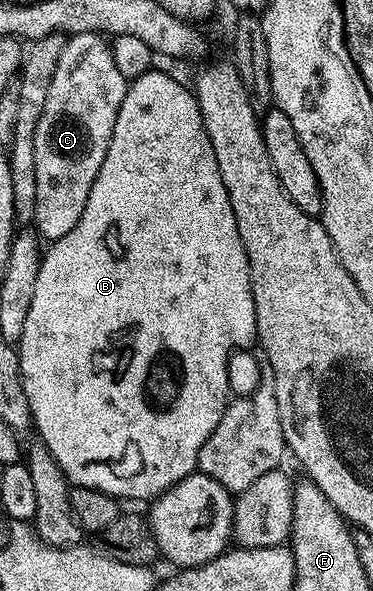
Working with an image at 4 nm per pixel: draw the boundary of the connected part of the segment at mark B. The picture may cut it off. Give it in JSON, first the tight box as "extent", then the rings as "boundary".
{"extent":[17,71,255,503],"boundary":[[[152,71],[134,78],[127,86],[127,94],[121,103],[121,111],[117,111],[117,123],[113,123],[113,139],[109,143],[109,151],[105,151],[105,163],[101,163],[101,171],[97,171],[97,179],[93,179],[89,199],[85,199],[85,211],[81,211],[81,219],[77,219],[77,224],[73,227],[73,231],[69,231],[69,235],[61,235],[61,239],[50,242],[46,246],[37,271],[37,283],[33,283],[33,299],[29,303],[29,315],[25,315],[25,331],[21,331],[19,336],[17,352],[19,355],[19,378],[24,399],[26,399],[27,407],[31,412],[34,432],[36,434],[39,432],[38,440],[51,452],[60,471],[72,486],[80,489],[92,489],[94,493],[103,493],[107,497],[122,499],[124,502],[127,500],[150,503],[155,498],[161,497],[168,489],[172,489],[181,479],[185,479],[190,473],[198,470],[201,447],[205,447],[209,435],[213,435],[213,431],[217,431],[217,425],[221,423],[221,417],[227,410],[229,398],[232,396],[231,381],[227,378],[227,364],[231,361],[231,352],[234,349],[243,349],[250,341],[252,344],[255,340],[255,304],[251,290],[249,259],[245,255],[245,247],[241,243],[241,235],[237,231],[233,203],[229,203],[229,191],[225,191],[225,183],[221,179],[221,167],[217,167],[217,155],[213,155],[213,143],[209,143],[209,135],[205,131],[205,123],[201,119],[201,111],[195,94],[188,86],[186,89],[177,78],[170,77],[167,73]]]}

